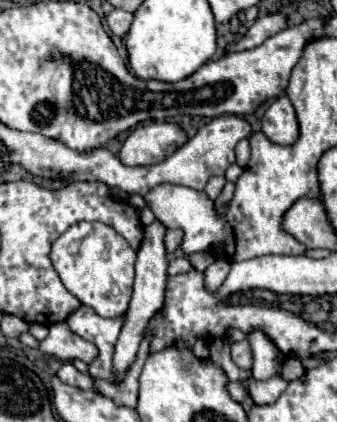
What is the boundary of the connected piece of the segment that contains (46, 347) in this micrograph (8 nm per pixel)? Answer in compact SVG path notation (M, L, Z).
M56 322L50 326L50 334L40 342L40 350L64 362L80 358L88 364L96 356L96 346L74 334L66 322Z

